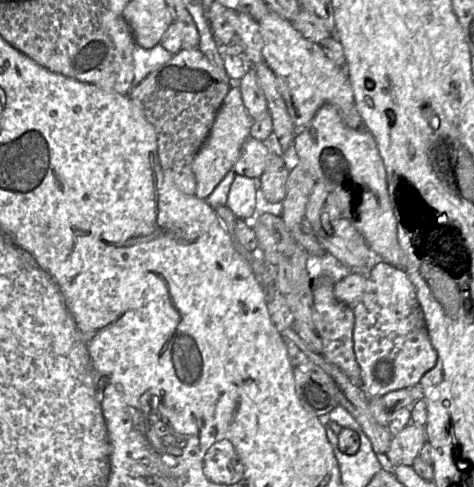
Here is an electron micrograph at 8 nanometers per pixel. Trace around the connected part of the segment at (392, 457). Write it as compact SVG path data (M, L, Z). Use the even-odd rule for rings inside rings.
M410 423L392 437L387 457L395 468L401 465L411 466L426 442L425 426Z

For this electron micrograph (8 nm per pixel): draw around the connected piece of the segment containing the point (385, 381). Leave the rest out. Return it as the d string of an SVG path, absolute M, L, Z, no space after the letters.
M378 261L367 274L362 298L353 305L354 353L361 369L360 387L369 398L416 387L425 373L437 362L415 287L405 270Z

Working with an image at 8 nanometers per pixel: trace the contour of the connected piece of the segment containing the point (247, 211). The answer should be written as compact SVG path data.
M235 175L230 187L226 205L237 219L253 220L256 213L258 180Z

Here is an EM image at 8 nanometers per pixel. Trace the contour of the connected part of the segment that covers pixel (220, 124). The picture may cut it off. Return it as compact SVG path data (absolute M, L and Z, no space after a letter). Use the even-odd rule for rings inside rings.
M232 83L207 139L192 162L196 179L195 196L198 199L205 200L236 164L244 143L250 137L252 124L253 120L244 106L241 91L236 83Z

